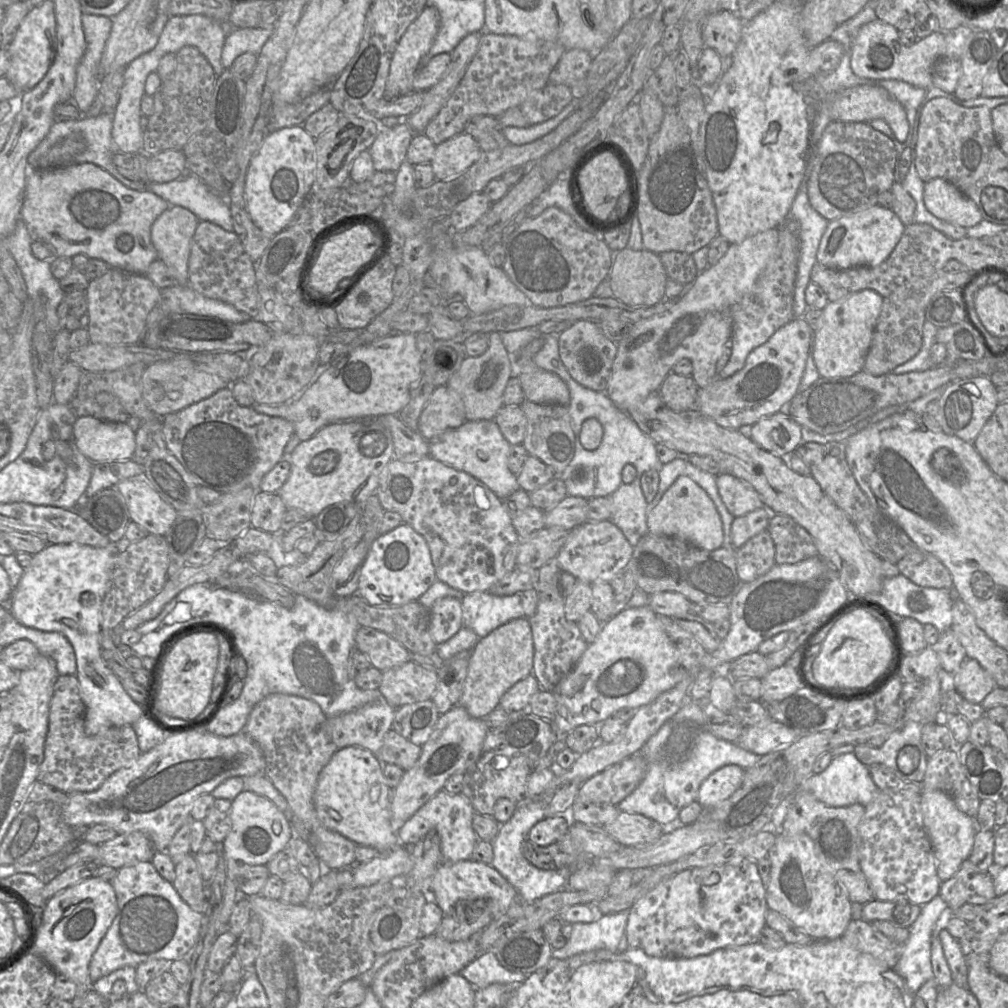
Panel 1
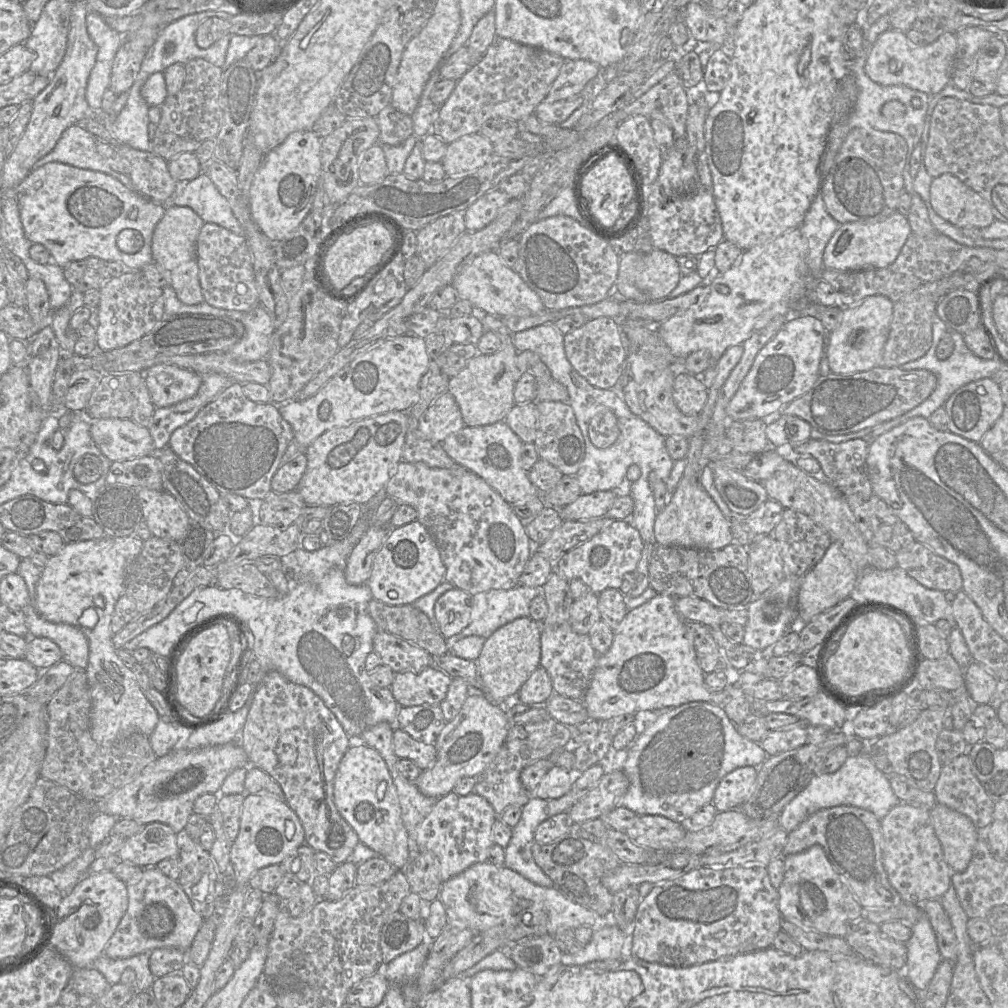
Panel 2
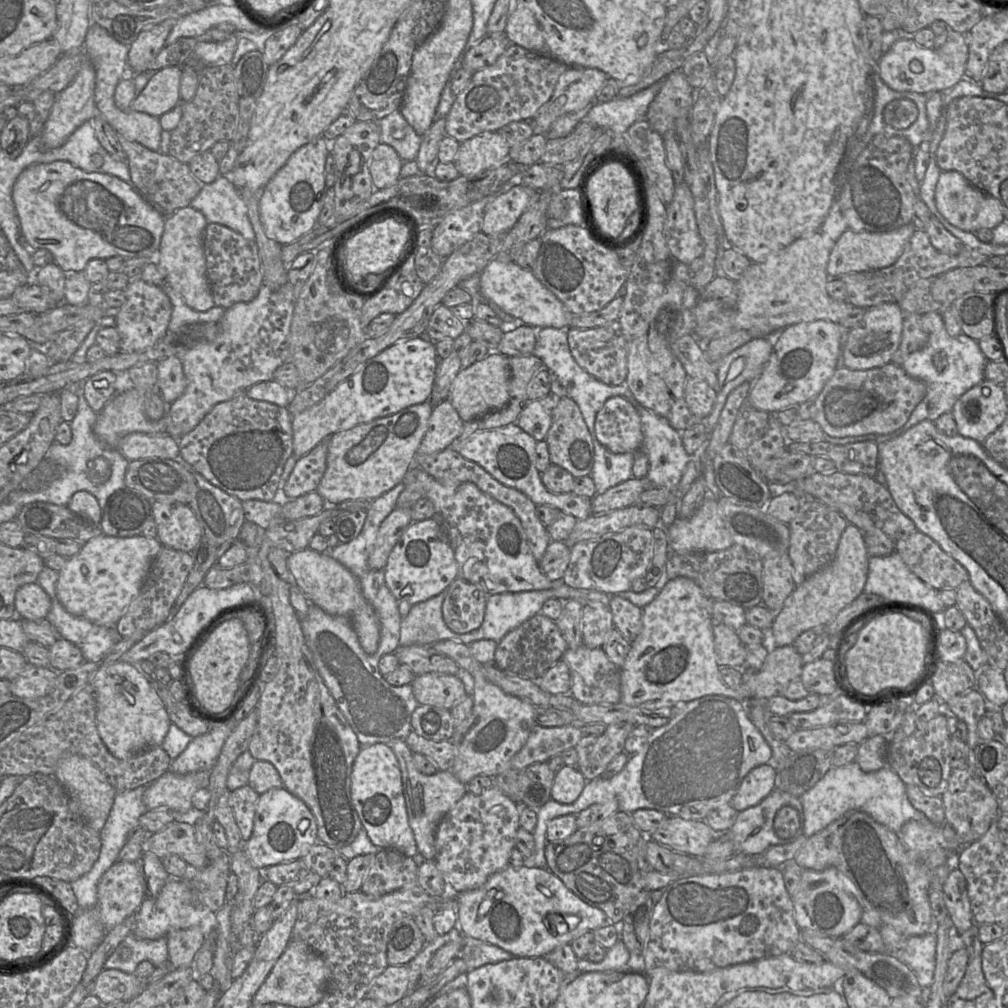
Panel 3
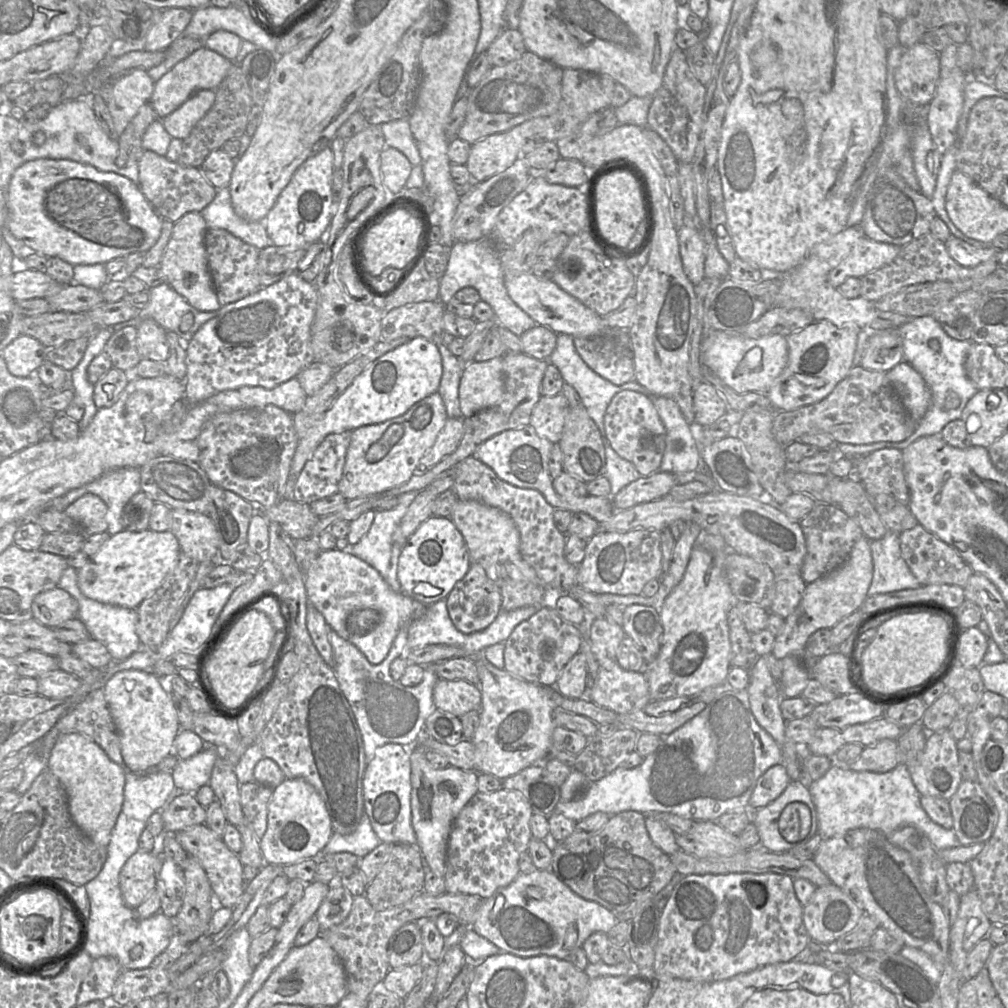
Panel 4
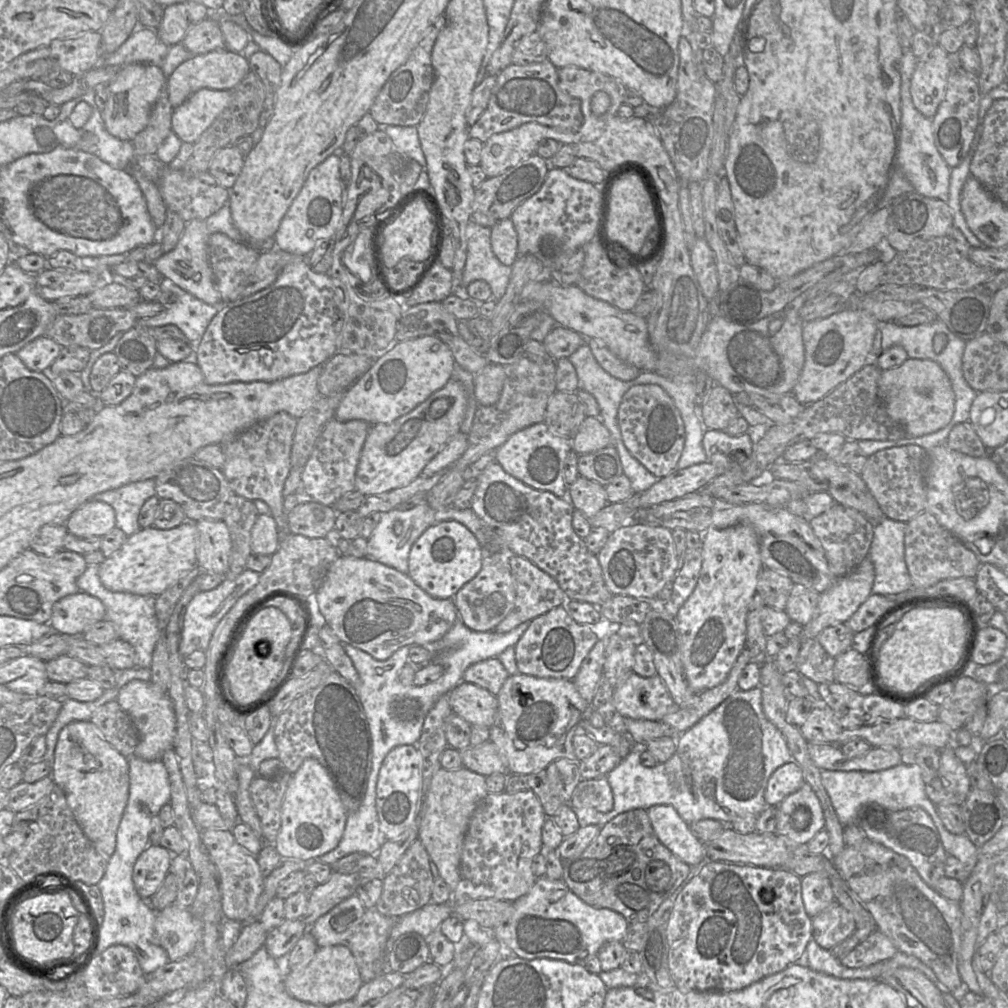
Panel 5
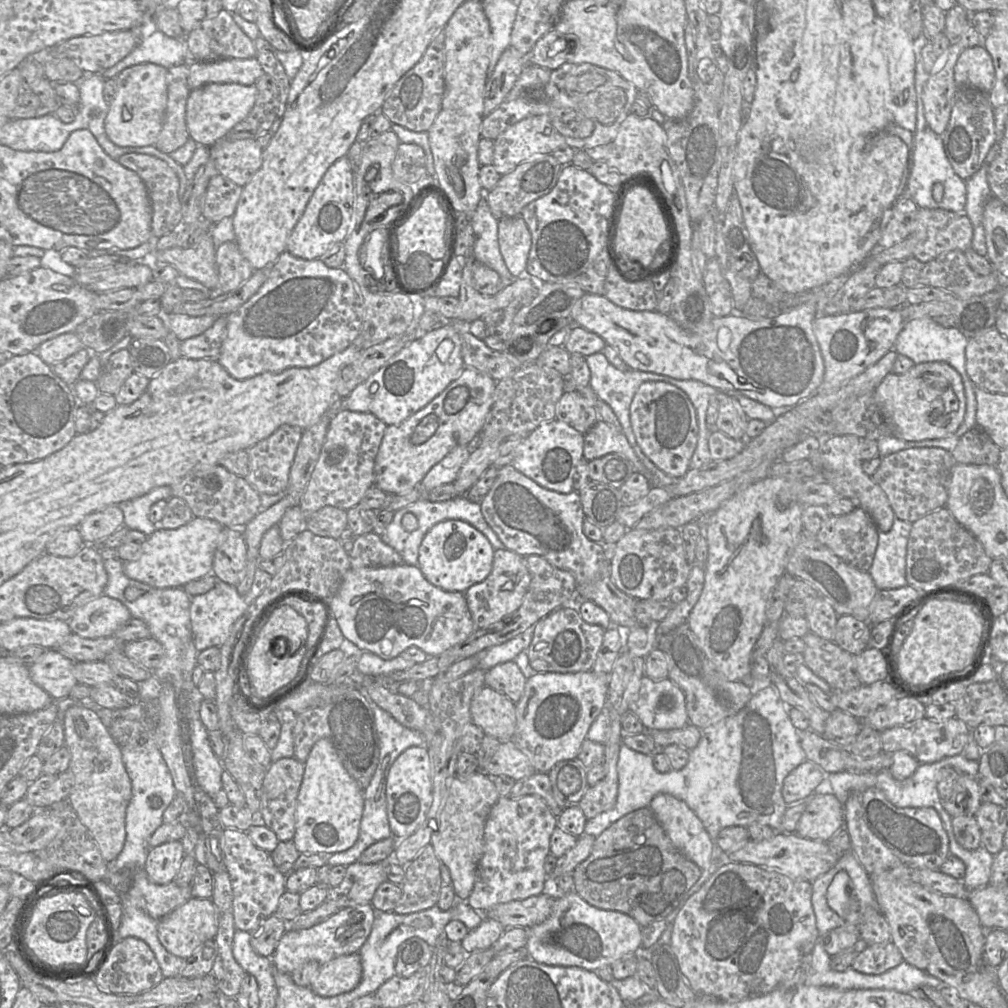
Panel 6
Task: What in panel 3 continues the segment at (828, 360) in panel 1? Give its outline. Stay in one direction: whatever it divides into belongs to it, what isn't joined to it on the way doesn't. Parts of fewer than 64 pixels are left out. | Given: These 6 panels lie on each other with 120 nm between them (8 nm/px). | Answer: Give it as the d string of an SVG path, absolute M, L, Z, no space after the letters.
M882 303L866 309L861 324L847 332L842 355L844 366L851 370L867 370L891 362L898 349L903 329L903 312L898 303Z

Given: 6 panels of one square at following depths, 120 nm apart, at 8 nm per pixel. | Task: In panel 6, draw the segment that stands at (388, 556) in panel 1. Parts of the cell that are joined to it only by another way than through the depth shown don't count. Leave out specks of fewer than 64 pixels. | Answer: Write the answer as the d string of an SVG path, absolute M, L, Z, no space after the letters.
M444 520L434 525L424 536L417 566L434 586L445 591L464 593L491 573L494 552L485 535L471 524L463 520Z

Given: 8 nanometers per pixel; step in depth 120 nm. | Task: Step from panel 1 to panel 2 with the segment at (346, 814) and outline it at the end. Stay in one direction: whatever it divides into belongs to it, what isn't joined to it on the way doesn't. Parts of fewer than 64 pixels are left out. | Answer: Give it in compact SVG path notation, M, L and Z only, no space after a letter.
M367 744L349 746L334 779L334 802L359 840L398 871L409 862L408 833L401 817L397 790L382 756Z

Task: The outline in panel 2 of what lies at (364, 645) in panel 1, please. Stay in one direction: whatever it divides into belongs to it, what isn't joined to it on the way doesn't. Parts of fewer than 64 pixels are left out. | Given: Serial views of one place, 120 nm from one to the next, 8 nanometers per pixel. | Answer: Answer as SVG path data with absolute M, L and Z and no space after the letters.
M377 631L373 637L373 651L379 655L382 664L389 666L395 673L420 671L432 665L434 657L423 648L385 631Z

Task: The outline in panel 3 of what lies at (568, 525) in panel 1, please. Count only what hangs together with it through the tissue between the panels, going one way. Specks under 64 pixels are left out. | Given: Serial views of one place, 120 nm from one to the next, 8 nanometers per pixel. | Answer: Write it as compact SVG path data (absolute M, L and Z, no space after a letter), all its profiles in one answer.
M646 477L631 478L628 481L609 488L591 499L592 515L600 515L634 505L639 495L648 488L655 487Z

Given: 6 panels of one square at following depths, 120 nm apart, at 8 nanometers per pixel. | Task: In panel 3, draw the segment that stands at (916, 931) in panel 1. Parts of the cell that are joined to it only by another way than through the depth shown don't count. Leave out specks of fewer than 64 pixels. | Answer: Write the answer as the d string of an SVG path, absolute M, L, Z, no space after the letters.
M928 933L908 936L902 949L890 953L907 963L915 972L920 986L929 990L934 980L936 947L936 934Z

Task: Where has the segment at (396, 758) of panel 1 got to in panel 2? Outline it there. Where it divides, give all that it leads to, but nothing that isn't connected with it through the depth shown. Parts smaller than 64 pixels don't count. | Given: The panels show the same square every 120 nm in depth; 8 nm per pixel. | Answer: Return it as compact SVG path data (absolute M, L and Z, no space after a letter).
M393 729L393 750L398 758L412 760L422 770L430 768L437 759L437 748L411 737L401 729Z

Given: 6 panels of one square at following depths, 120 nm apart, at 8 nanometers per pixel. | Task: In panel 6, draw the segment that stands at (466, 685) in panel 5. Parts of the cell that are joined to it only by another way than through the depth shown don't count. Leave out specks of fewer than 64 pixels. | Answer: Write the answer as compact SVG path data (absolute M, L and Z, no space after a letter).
M485 686L472 700L470 707L472 722L479 726L485 735L492 736L500 743L511 741L516 729L515 703L496 690Z

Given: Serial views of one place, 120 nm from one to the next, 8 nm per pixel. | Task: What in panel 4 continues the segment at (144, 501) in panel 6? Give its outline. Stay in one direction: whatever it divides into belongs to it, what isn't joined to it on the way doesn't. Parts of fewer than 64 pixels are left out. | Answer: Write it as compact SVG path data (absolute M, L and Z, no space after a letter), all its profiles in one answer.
M118 468L53 499L47 508L65 511L70 504L81 496L87 493L95 494L107 505L107 532L113 535L124 530L122 525L123 507L139 491L141 491L141 473L139 468Z

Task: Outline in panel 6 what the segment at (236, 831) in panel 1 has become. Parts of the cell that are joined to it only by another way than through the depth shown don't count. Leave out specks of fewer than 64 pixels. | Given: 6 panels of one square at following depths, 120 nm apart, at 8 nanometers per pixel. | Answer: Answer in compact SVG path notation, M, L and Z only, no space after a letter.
M328 739L314 743L306 761L295 810L295 834L292 839L301 853L337 853L357 840L363 812L363 790L348 774Z

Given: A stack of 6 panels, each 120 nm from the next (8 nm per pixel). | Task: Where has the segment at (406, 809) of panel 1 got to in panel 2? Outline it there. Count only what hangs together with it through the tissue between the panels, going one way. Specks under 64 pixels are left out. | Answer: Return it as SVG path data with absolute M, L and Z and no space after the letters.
M484 694L468 696L459 713L446 723L434 744L437 748L437 759L434 765L424 769L413 781L414 784L422 794L429 797L441 797L452 792L459 779L465 776L476 776L488 766L500 750L509 727L506 713L498 704L490 701Z

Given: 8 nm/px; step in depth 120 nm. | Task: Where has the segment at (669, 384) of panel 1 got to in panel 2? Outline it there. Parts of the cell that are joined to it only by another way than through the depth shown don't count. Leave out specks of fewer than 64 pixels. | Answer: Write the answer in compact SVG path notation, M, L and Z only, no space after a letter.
M676 369L673 399L684 414L699 415L708 399L708 388L695 375Z

